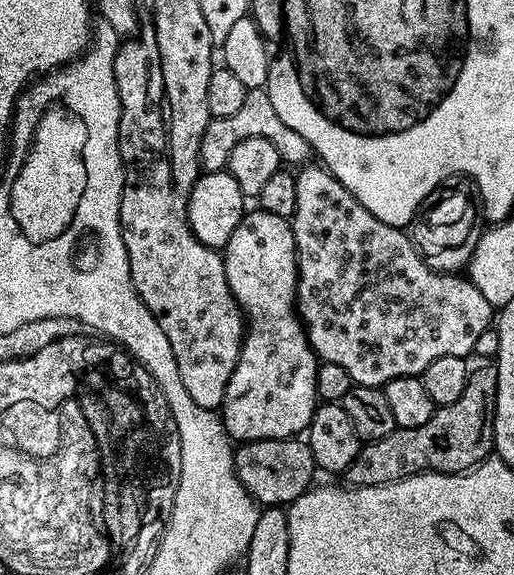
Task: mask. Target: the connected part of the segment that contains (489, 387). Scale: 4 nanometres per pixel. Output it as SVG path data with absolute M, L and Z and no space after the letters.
M475 366L468 377L468 385L464 385L464 393L460 393L460 401L452 401L452 405L437 408L432 421L420 425L420 429L397 428L388 437L380 437L363 442L356 461L344 473L347 484L356 487L378 487L381 483L395 483L410 475L420 475L428 471L439 471L445 475L461 475L473 471L478 464L491 458L494 451L494 410L496 409L496 393L498 392L498 369Z

